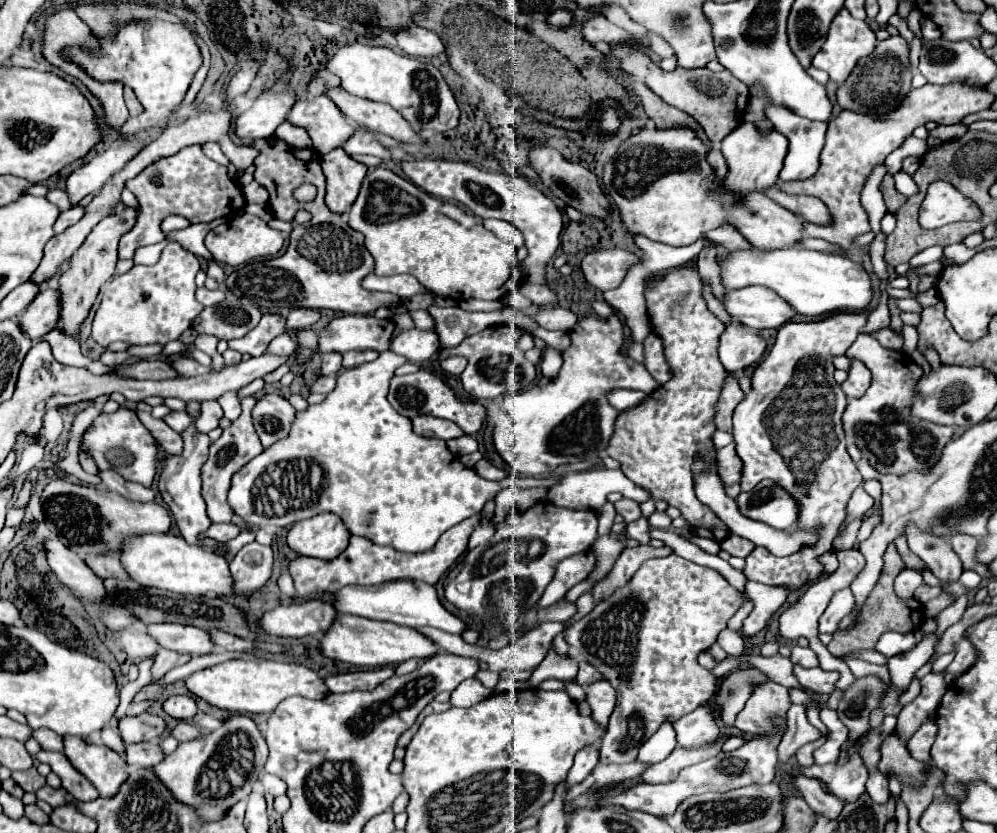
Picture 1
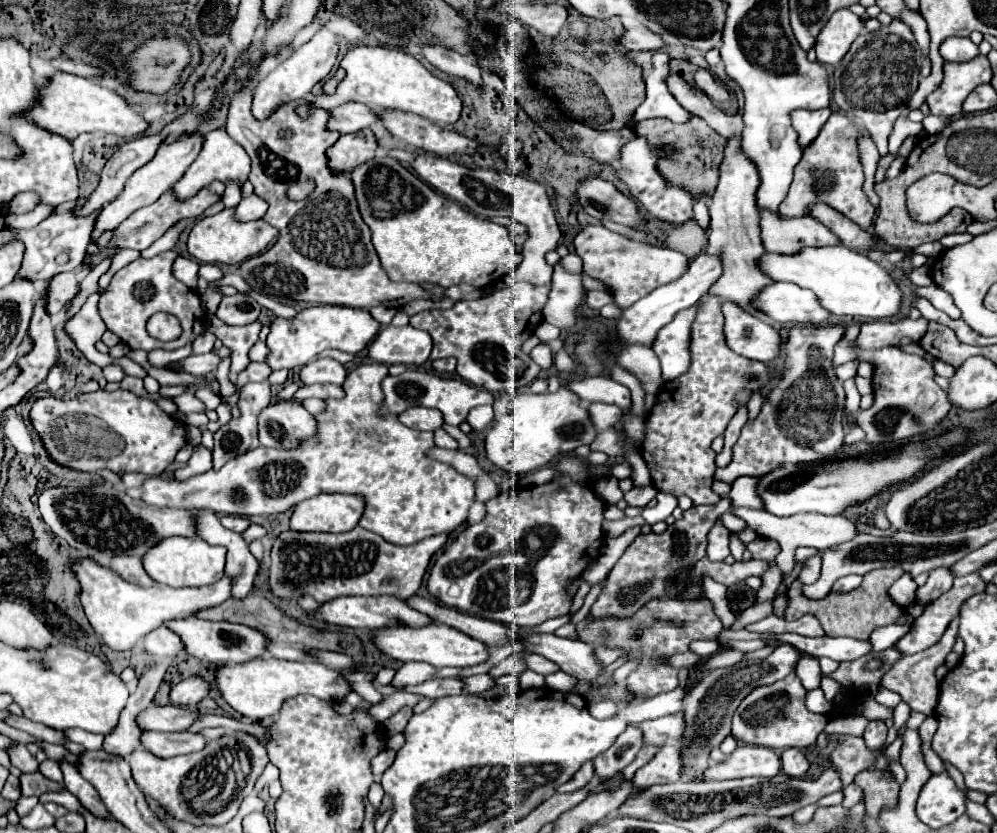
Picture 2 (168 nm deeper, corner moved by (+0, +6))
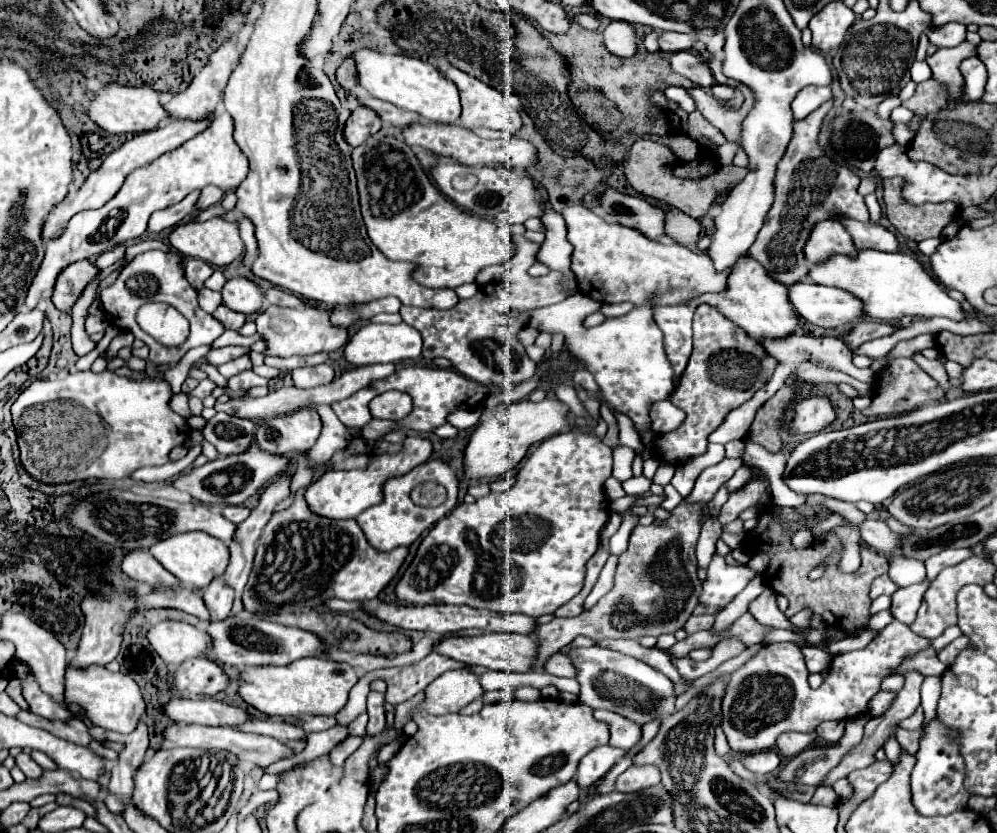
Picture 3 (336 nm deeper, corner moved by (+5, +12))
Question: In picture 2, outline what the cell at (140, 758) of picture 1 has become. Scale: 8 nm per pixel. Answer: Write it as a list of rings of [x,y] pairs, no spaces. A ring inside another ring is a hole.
[[[188,728],[180,730],[180,732],[172,732],[172,734],[150,730],[140,736],[140,742],[142,742],[144,750],[148,750],[150,754],[156,754],[158,758],[190,754],[190,752],[198,752],[206,746],[206,740],[200,734],[190,734]]]

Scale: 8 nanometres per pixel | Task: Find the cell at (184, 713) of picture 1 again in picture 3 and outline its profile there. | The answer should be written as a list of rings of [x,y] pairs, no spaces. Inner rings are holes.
[[[209,658],[185,660],[175,672],[175,688],[189,694],[215,696],[229,686],[229,678],[219,664]]]

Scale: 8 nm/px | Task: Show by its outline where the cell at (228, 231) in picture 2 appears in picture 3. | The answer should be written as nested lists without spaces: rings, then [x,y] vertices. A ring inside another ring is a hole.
[[[211,218],[207,222],[187,222],[187,224],[179,224],[171,234],[169,234],[169,242],[171,246],[183,254],[183,256],[191,256],[191,258],[201,258],[213,266],[227,266],[233,260],[241,258],[245,252],[245,244],[239,238],[239,226],[235,222],[225,222],[221,218]]]

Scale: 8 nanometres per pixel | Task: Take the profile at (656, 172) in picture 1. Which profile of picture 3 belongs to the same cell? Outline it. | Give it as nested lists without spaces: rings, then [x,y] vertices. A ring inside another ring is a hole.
[[[825,220],[813,228],[805,246],[805,258],[811,266],[817,266],[837,254],[857,256],[857,248],[841,222]]]

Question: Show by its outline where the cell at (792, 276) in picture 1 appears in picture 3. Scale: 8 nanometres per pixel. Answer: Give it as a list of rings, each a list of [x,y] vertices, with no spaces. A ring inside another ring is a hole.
[[[859,250],[857,258],[847,256],[833,256],[827,262],[813,266],[809,276],[815,284],[835,286],[851,292],[865,304],[865,314],[871,320],[883,320],[883,322],[897,322],[905,316],[921,316],[921,318],[933,318],[933,316],[945,316],[955,322],[965,320],[965,310],[961,304],[953,298],[949,298],[947,288],[939,284],[935,276],[931,276],[923,264],[901,252],[879,252],[879,250]]]

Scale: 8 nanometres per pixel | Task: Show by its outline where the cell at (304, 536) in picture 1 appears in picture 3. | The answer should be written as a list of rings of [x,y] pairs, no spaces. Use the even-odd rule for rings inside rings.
[[[407,436],[401,442],[401,450],[395,454],[371,454],[369,464],[361,470],[337,470],[325,472],[317,482],[313,482],[307,492],[305,500],[313,512],[325,518],[357,518],[369,506],[375,506],[383,500],[383,484],[391,476],[403,476],[411,472],[415,466],[423,464],[431,454],[431,442],[421,436]]]

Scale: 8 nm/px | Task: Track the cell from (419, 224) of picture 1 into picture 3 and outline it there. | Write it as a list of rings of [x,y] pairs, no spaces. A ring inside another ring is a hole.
[[[393,136],[379,140],[377,144],[365,142],[353,148],[353,168],[357,174],[359,198],[361,198],[361,214],[367,226],[367,234],[371,242],[391,260],[413,262],[417,266],[415,278],[417,282],[431,288],[457,288],[467,282],[475,282],[479,270],[491,264],[505,264],[515,254],[515,242],[507,226],[499,226],[485,218],[467,214],[457,208],[449,198],[445,198],[427,178],[413,150]]]

